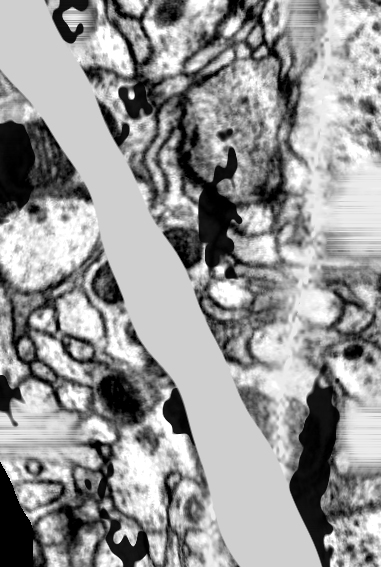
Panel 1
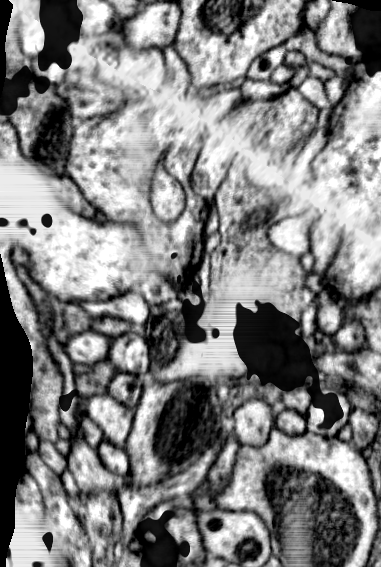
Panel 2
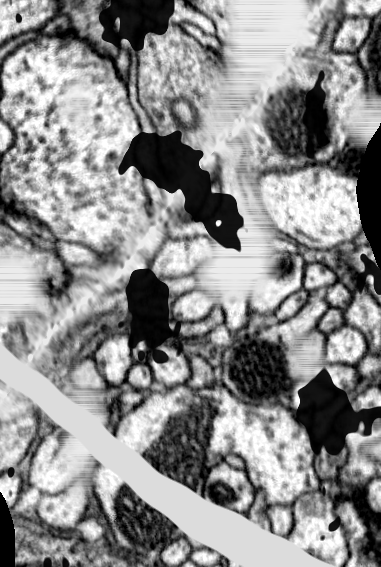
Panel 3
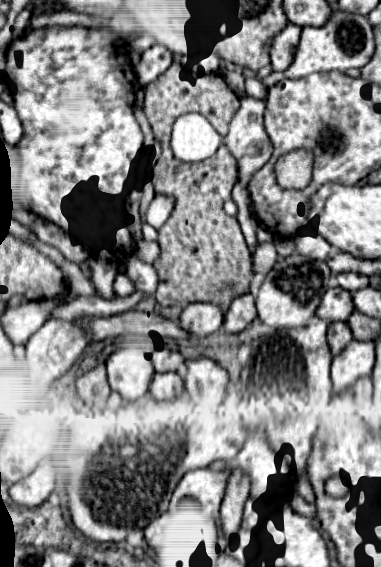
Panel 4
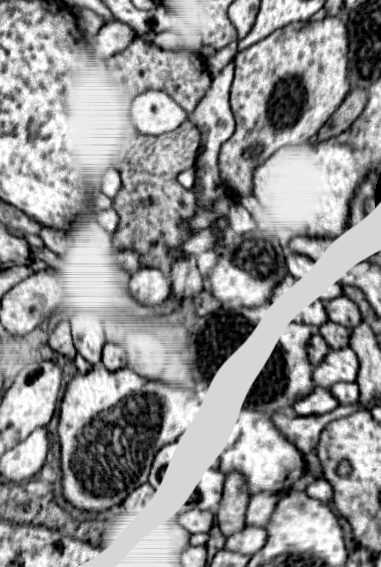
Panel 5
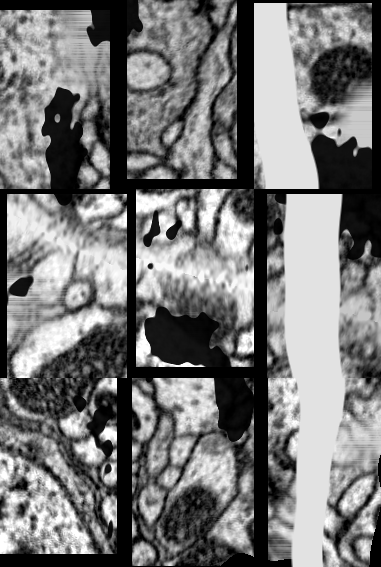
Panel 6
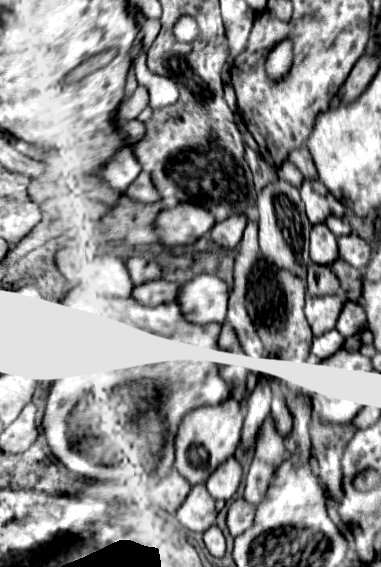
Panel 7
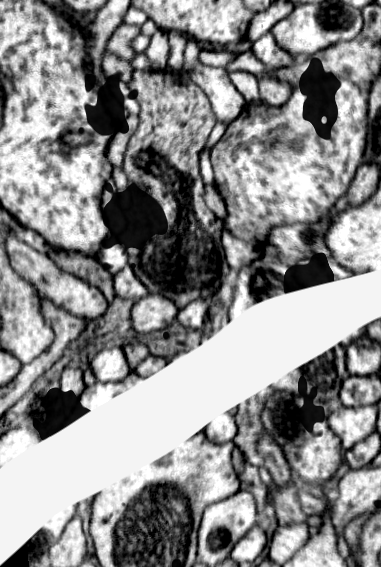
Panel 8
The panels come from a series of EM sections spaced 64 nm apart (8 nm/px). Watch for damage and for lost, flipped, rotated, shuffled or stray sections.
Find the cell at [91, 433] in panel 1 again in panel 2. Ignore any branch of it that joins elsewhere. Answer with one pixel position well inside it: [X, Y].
[117, 460]

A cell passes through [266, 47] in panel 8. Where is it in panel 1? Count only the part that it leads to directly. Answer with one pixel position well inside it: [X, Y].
[139, 42]

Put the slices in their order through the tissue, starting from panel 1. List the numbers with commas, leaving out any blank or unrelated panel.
1, 3, 6, 5, 4, 2, 7, 8

